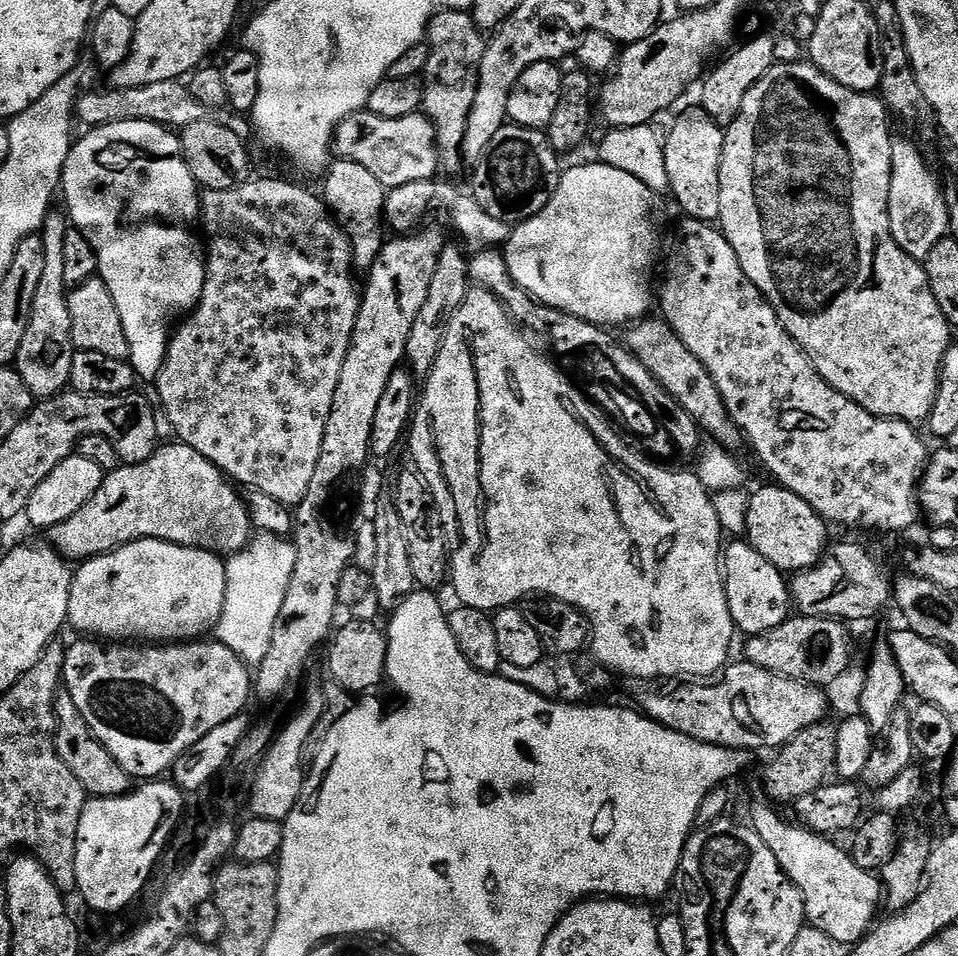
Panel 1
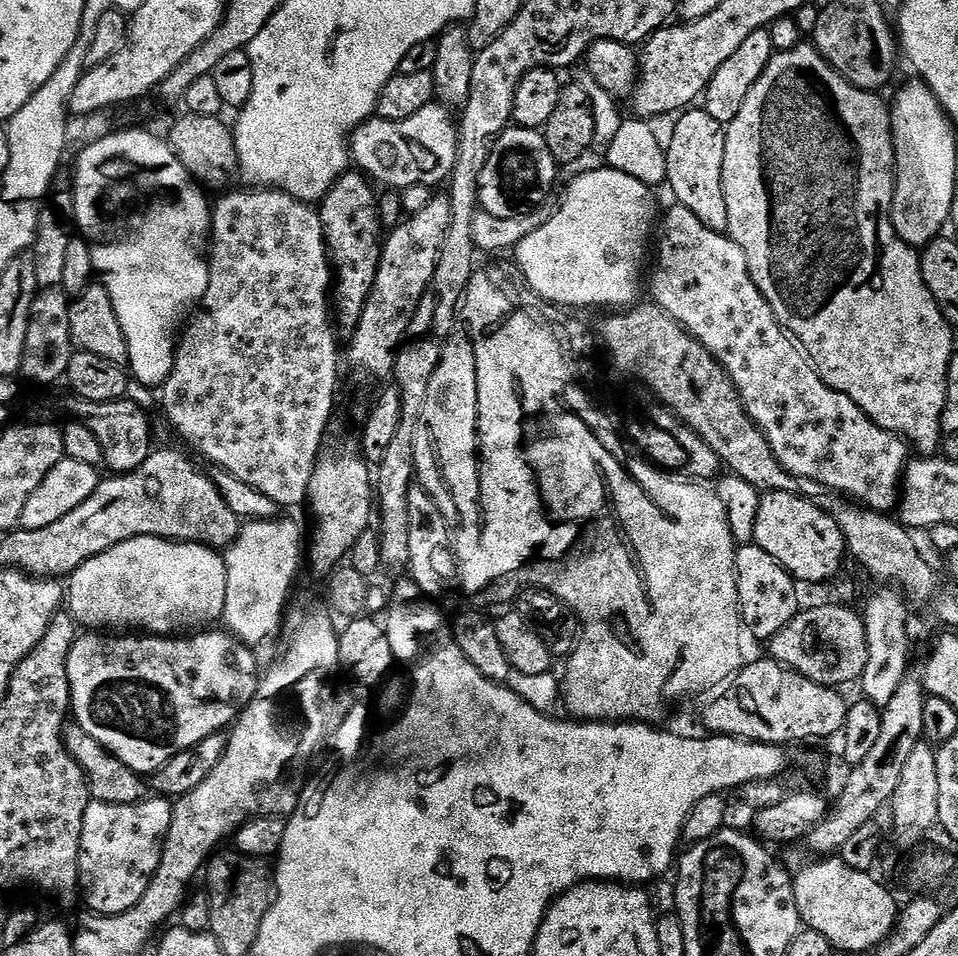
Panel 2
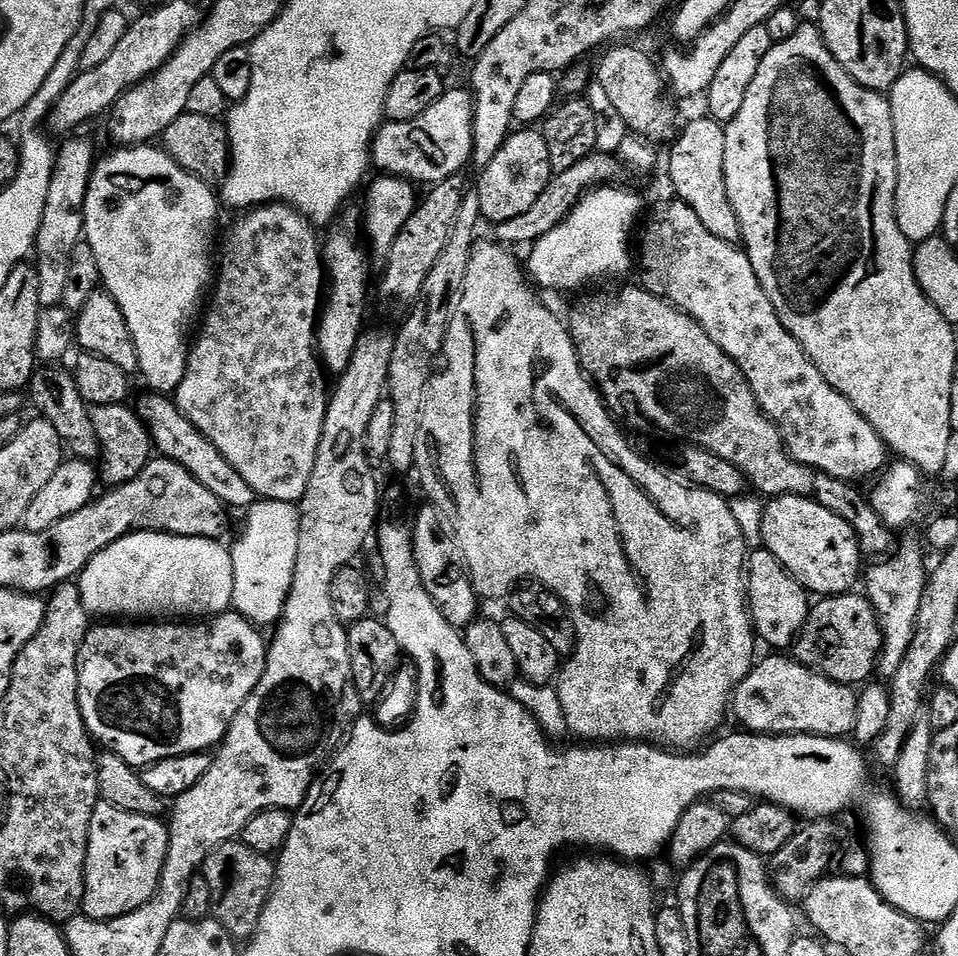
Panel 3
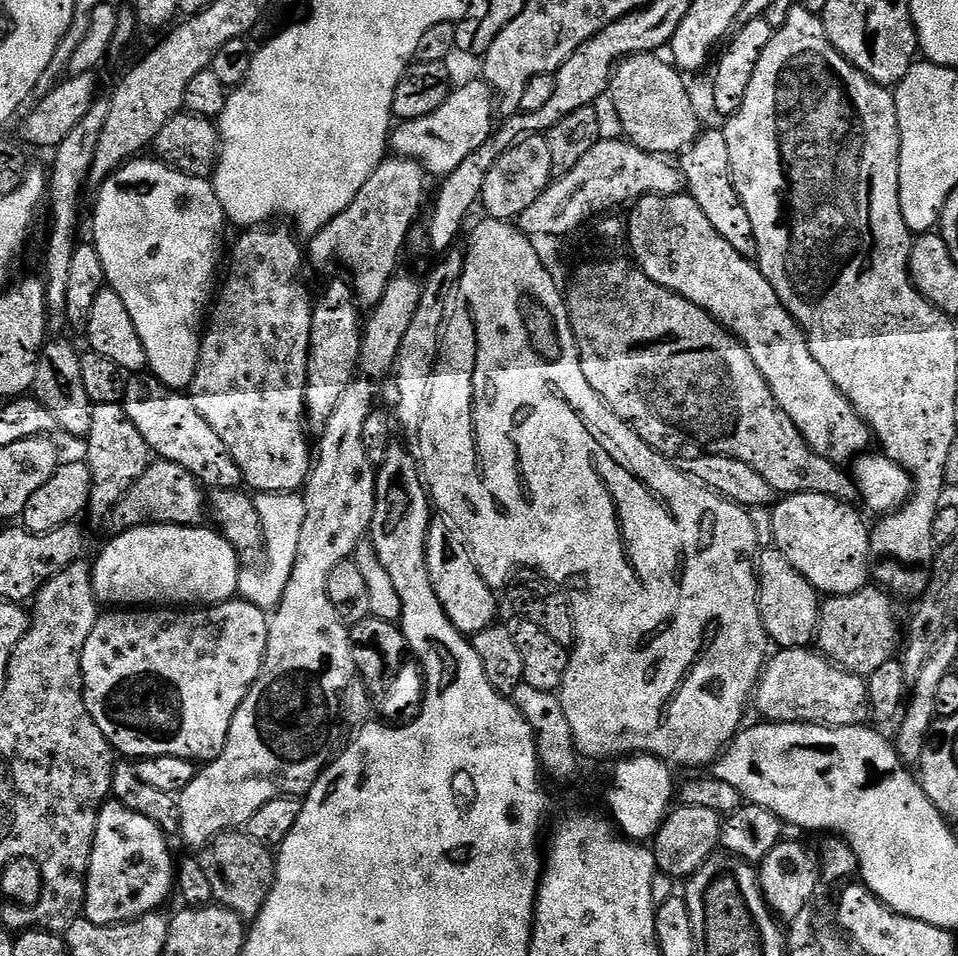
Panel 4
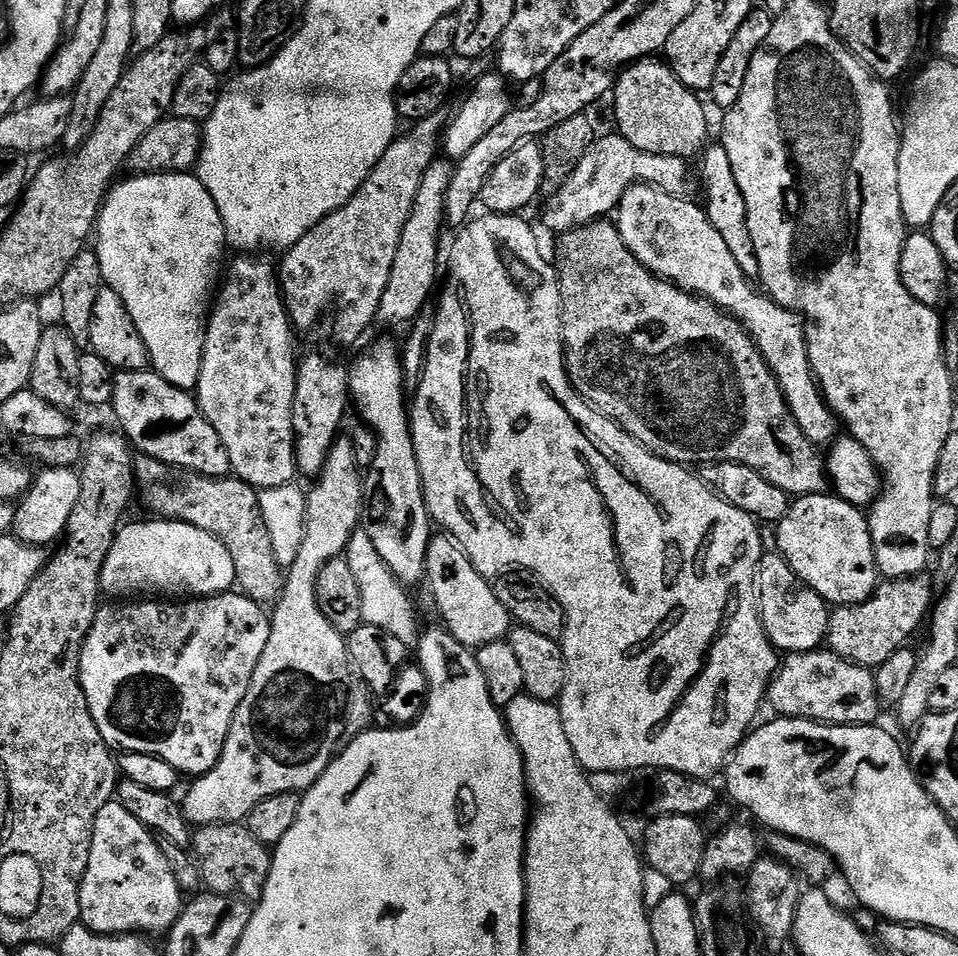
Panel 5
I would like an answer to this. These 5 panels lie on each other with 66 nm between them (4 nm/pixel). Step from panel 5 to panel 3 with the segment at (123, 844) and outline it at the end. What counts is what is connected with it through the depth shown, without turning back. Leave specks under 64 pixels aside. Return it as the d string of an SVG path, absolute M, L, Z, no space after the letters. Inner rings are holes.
M99 803L94 810L94 818L90 818L90 834L88 835L88 853L86 854L86 862L84 863L84 907L83 915L94 918L95 920L113 920L114 918L122 918L126 914L130 914L134 910L138 910L138 906L142 906L146 902L150 902L150 898L156 893L156 887L160 884L162 878L162 870L166 862L166 850L168 849L168 826L163 819L155 816L143 816L142 814L134 814L126 810L118 810L113 804Z

